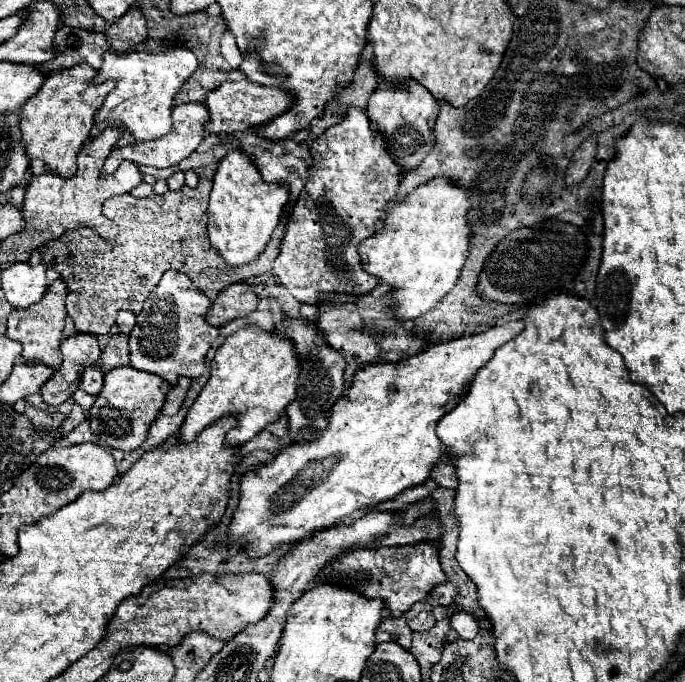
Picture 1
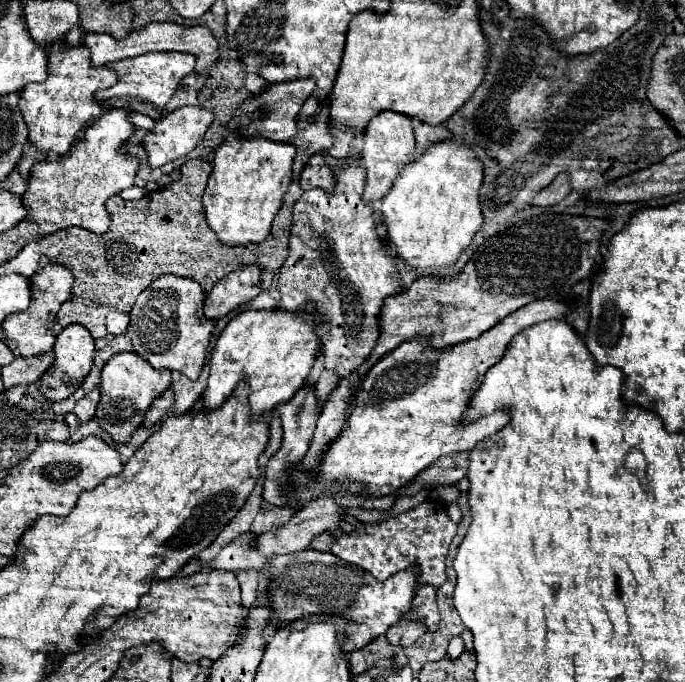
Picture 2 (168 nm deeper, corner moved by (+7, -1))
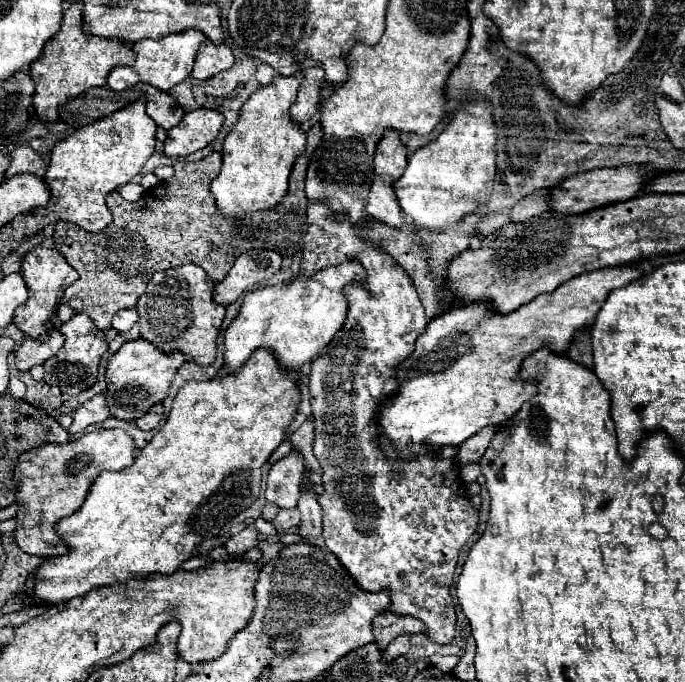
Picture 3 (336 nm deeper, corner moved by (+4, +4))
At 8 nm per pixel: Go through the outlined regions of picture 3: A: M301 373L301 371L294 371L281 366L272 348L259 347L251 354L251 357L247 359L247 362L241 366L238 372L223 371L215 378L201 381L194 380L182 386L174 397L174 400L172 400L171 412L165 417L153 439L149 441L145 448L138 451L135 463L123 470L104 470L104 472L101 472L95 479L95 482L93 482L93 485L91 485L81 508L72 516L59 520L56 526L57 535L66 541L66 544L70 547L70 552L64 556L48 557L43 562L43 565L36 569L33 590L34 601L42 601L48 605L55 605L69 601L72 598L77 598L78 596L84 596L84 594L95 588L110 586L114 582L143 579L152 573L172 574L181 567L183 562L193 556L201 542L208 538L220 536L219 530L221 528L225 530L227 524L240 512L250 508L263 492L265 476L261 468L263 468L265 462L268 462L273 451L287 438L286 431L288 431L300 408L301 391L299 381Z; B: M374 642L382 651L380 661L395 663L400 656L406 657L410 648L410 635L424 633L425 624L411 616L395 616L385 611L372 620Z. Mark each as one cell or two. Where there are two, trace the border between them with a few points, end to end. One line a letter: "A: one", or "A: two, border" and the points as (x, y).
A: one
B: two, border (409, 635), (398, 635), (383, 651)

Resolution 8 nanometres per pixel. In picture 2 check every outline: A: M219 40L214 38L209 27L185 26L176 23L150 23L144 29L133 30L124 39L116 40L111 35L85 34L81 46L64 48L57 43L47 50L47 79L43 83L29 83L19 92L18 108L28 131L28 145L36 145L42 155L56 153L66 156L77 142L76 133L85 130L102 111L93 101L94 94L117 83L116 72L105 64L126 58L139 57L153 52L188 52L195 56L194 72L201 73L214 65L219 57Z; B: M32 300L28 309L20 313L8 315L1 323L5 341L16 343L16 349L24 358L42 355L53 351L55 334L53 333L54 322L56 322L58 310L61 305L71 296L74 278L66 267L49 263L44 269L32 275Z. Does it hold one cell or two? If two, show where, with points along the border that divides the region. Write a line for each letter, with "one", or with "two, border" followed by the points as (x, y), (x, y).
A: two, border (81, 46), (87, 48), (92, 66), (104, 66)
B: one

